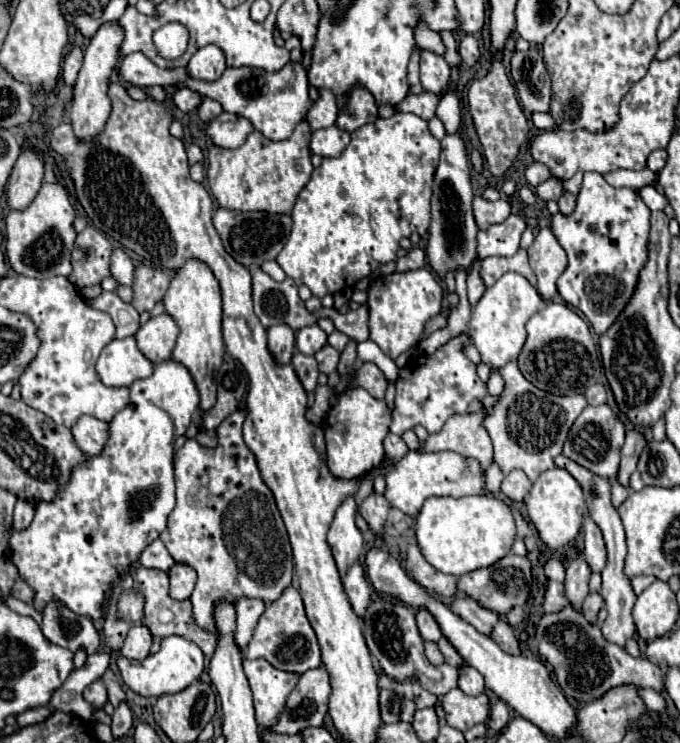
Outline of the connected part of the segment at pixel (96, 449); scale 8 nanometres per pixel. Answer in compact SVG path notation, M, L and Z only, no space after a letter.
M83 416L71 428L71 432L73 432L75 444L87 456L97 456L109 438L109 424L97 420L97 418L91 418L91 416Z

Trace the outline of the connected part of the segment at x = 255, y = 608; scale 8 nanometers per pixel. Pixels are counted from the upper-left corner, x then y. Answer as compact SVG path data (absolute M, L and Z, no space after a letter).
M239 598L237 600L237 614L239 614L239 646L243 650L247 648L247 642L251 640L255 622L265 612L267 604L261 598Z

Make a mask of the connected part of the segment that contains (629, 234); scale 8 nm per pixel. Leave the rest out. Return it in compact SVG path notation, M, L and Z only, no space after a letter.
M597 172L583 176L577 206L571 216L555 214L551 228L565 248L569 264L557 282L561 298L581 310L597 334L603 334L621 314L643 262L647 262L649 208L635 188L615 188Z

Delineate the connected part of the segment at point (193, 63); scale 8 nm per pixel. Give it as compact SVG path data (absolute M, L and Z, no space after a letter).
M205 46L199 48L193 58L187 64L187 74L195 80L205 80L205 82L213 82L217 80L223 70L225 70L225 58L223 52L219 50L219 46Z

